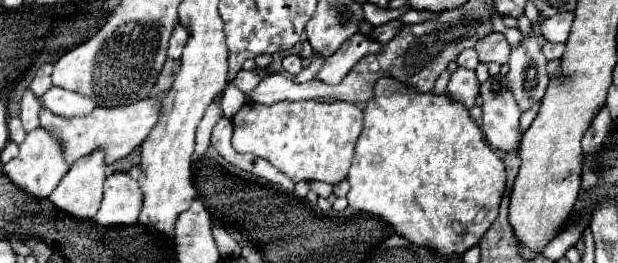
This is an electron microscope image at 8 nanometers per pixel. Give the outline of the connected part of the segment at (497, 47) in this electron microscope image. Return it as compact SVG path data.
M493 31L489 35L485 35L483 39L479 39L479 43L475 45L479 59L483 63L499 63L505 65L509 61L509 49L511 45L507 43L505 35L499 31Z

